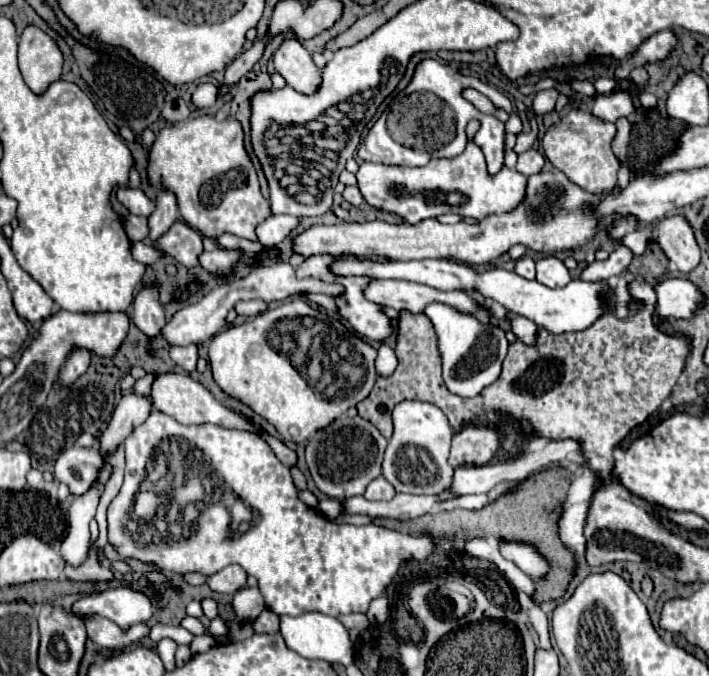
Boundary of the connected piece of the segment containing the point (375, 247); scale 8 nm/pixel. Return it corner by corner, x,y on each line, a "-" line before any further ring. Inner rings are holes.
558,168
550,172
540,172
528,178
526,198
506,214
492,214
478,224
440,224
436,218
426,218
418,224
388,224
380,220
372,222
342,222
334,226
314,224
300,232
292,240
292,248
300,256
312,254
376,254
394,260
424,260
424,258
450,258
462,264
484,266
498,256
502,256
508,248
522,244
534,252
554,254
568,252
580,248
596,238
602,228
602,218
598,214
586,214
582,210
582,202
594,202
594,198
606,198
606,194
616,194
620,188
590,194
570,182
566,174

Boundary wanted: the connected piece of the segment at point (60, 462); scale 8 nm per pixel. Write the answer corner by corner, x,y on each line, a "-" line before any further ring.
70,446
64,448
62,454
58,454
54,476
58,482
64,482
72,494
78,496
92,486
98,468
100,468
100,454
96,446
92,448

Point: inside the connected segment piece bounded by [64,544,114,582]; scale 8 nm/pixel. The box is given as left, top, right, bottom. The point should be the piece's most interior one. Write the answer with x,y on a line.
90,571

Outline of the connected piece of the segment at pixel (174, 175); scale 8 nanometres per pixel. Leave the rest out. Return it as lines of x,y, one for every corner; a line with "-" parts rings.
196,116
188,118
186,122
176,122
172,126
162,128
156,134
154,144
148,148
148,182
156,190
174,190
178,198
178,210
188,226
198,230
208,238
216,238
224,232
256,240
254,228
270,216
270,204
260,194
256,170
244,150
242,142
242,126
236,120
222,120
218,122
212,116

